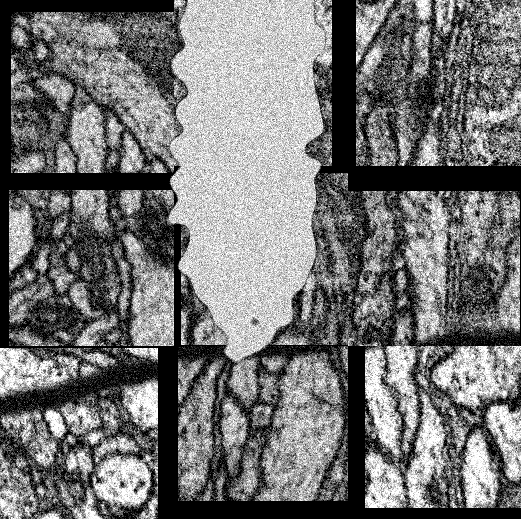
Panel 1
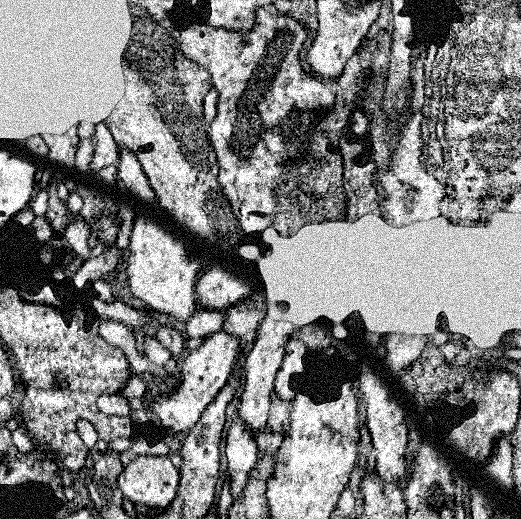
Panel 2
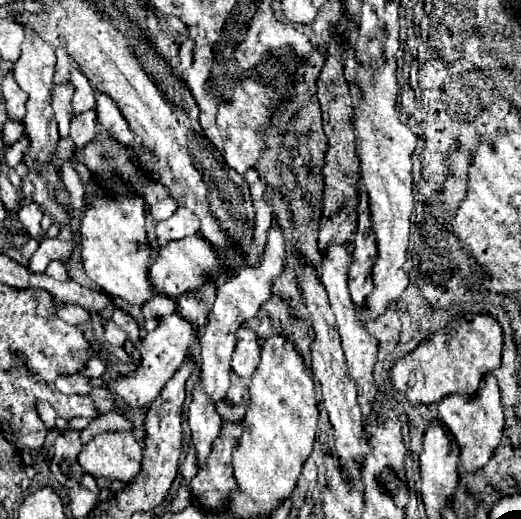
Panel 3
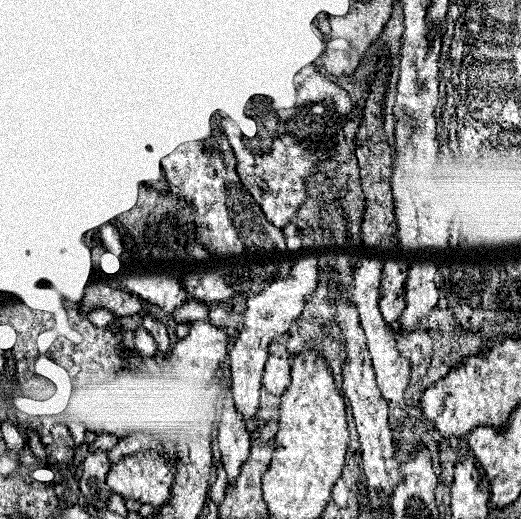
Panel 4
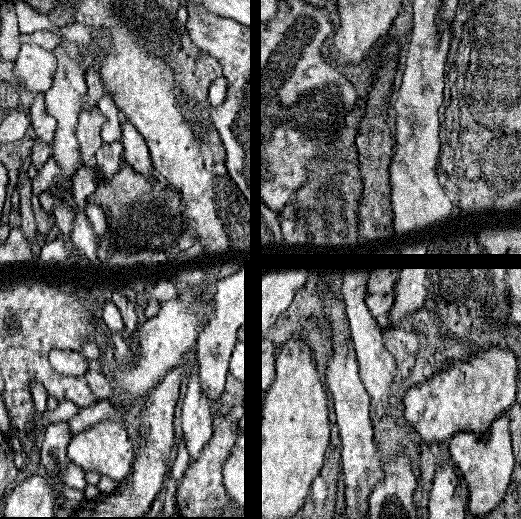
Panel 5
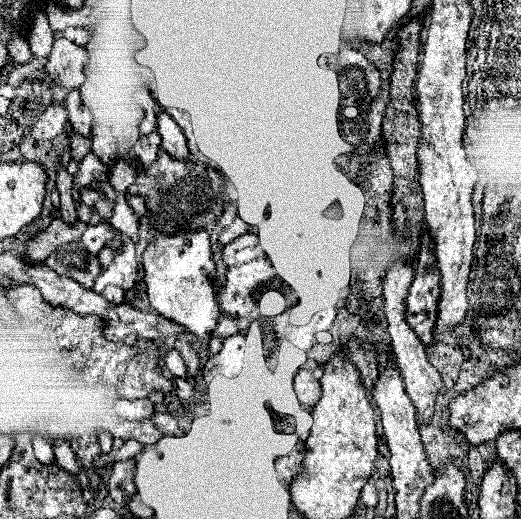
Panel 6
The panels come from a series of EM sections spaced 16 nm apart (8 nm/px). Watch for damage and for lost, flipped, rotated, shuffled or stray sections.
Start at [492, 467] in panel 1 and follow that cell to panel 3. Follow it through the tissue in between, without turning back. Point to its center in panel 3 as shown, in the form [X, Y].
[439, 460]

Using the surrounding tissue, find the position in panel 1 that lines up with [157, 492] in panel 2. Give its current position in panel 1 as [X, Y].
[131, 492]

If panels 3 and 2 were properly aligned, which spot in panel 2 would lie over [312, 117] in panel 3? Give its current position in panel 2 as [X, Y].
[333, 176]

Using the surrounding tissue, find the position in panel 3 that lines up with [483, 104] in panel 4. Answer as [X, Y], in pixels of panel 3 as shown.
[444, 47]

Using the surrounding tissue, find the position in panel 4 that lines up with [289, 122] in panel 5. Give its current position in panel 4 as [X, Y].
[287, 137]

